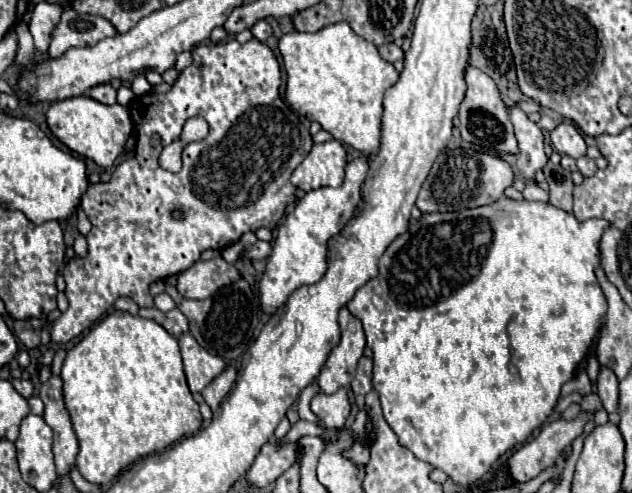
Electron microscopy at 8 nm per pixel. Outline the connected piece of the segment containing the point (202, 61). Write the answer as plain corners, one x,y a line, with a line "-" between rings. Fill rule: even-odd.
232,38
218,44
198,44
192,48
192,58
192,64
180,72
170,92
144,94
128,104
138,132
134,156
128,156
116,166
110,182
90,184
82,194
82,208
92,222
92,230
86,236
86,256
74,256
62,270
70,306
52,322
50,336
56,344
68,342
92,328
120,296
132,298
138,306
152,306
148,292
152,282
188,270
204,250
220,252
238,242
244,232
256,232
262,226
274,230
286,214
288,196
296,196
290,176
312,150
314,142
308,128
280,98
280,64
274,52
256,38
246,44
-
192,116
200,116
210,124
208,136
184,148
184,166
180,172
174,174
160,168
160,150
178,138
184,122
-
174,210
182,212
180,220
172,216

